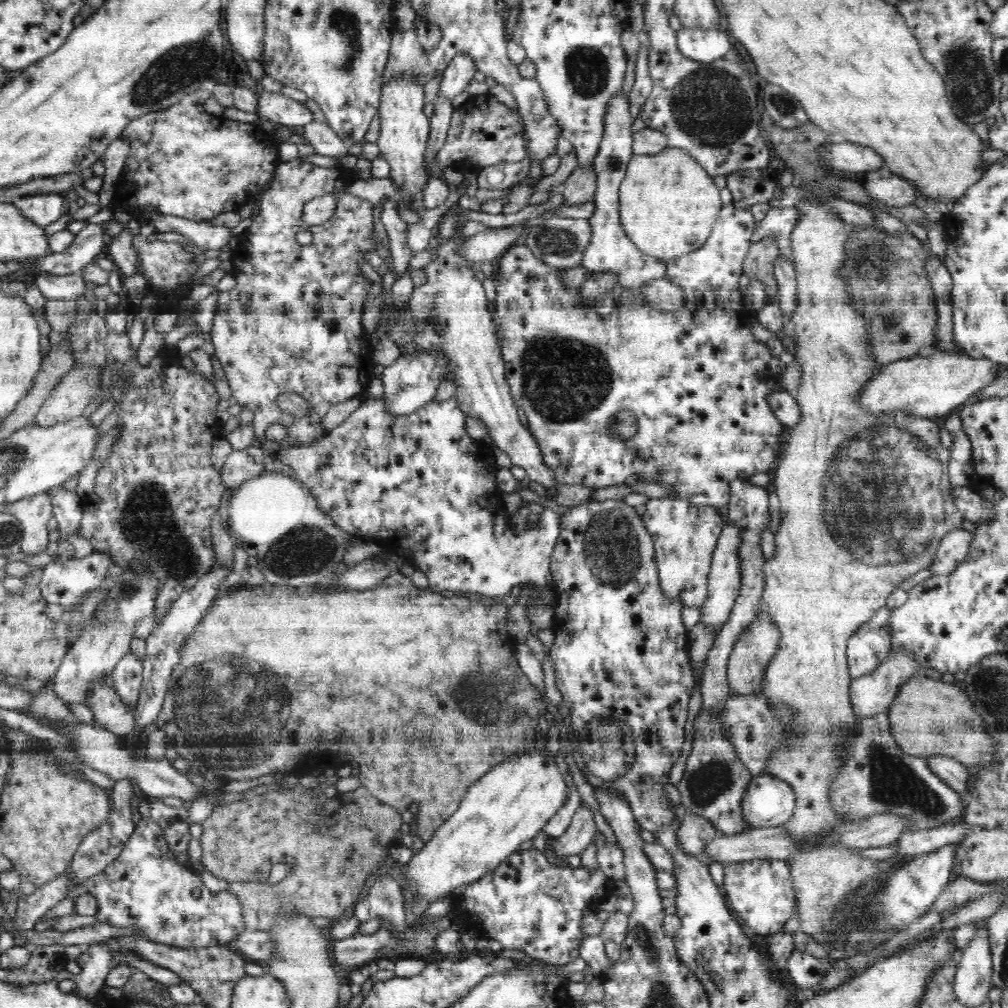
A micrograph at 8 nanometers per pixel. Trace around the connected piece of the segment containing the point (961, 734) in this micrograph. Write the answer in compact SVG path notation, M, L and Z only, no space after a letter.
M919 673L898 688L888 710L889 728L906 754L925 759L932 755L952 756L966 766L984 763L991 759L993 746L988 732L984 732L984 720L973 708L965 691L954 683L946 684Z

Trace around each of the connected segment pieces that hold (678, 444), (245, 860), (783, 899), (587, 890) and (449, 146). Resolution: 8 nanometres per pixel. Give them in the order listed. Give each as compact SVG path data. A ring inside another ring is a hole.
M731 204L723 206L719 212L713 229L704 246L697 247L680 258L668 260L665 277L674 284L682 287L685 294L685 306L673 311L656 310L647 305L644 295L636 294L628 290L622 292L619 306L612 314L601 316L587 306L579 302L578 288L565 288L560 284L560 267L548 266L526 245L514 245L502 254L498 260L498 273L496 278L496 306L495 324L498 326L497 344L500 347L501 357L504 359L506 382L509 384L516 407L522 408L528 422L528 431L534 436L538 447L542 450L544 460L548 467L553 468L559 482L567 485L580 484L590 488L606 488L613 484L622 484L630 476L637 476L645 482L664 484L674 492L678 498L685 498L690 504L696 506L713 506L716 509L724 508L728 504L730 485L738 479L749 479L751 476L772 470L776 462L776 448L781 446L781 432L784 426L773 415L772 408L768 404L768 396L777 386L781 386L781 373L779 359L772 357L770 348L766 343L758 342L750 331L750 326L744 326L740 320L740 312L745 308L743 295L740 293L738 280L743 274L743 264L749 249L751 248L752 232L755 229L754 216L749 209L736 208ZM624 410L632 411L638 418L638 432L632 436L632 440L621 440L620 436L610 434L610 418L617 416Z
M299 784L292 789L268 791L267 794L254 795L249 800L230 801L230 804L224 804L214 808L211 815L201 823L202 836L199 839L203 850L201 864L204 865L204 868L210 874L219 879L224 879L228 881L228 883L261 883L268 880L271 868L275 864L285 862L290 865L289 874L282 880L284 887L290 888L290 890L286 890L286 902L296 902L296 907L299 908L299 912L311 915L312 918L327 917L332 920L332 916L340 916L346 908L354 906L356 896L358 896L358 892L362 890L366 876L368 876L372 870L377 870L381 867L380 864L376 864L376 862L382 862L382 860L390 854L390 848L388 848L388 846L394 846L394 842L398 842L398 838L401 838L403 834L402 831L400 831L400 826L402 826L403 822L400 817L400 812L396 808L392 808L388 803L380 802L365 786L360 785L356 790L349 793L338 793L331 799L328 799L328 797L322 793L322 790L316 789L317 788L306 788Z
M756 858L750 862L736 862L724 864L725 880L724 892L734 913L744 922L744 927L755 932L755 936L768 936L778 933L794 914L796 906L795 894L792 891L792 874L786 861L772 858Z
M525 846L520 852L511 854L494 873L475 882L474 885L467 886L463 895L451 901L447 911L453 912L452 921L462 926L462 929L477 930L483 936L498 941L504 949L522 951L532 959L560 966L580 957L580 946L588 936L582 931L584 910L593 909L613 893L613 880L608 879L600 867L596 870L589 870L582 865L580 868L557 867L548 863L540 850Z
M489 92L469 96L461 105L456 103L445 143L435 156L437 170L440 173L446 168L462 173L477 172L487 166L524 160L529 141L524 138L522 122L519 111L510 109Z

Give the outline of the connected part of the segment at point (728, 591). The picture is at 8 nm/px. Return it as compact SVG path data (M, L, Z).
M728 524L724 526L723 532L720 534L718 544L715 549L715 554L711 562L711 570L708 577L708 594L706 604L701 610L700 622L706 626L715 626L717 630L720 630L730 612L732 607L739 597L739 592L742 586L742 553L740 553L743 546L743 535L745 534L745 528L738 524Z

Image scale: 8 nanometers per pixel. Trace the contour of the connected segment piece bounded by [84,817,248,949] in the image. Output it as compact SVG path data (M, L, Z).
M142 817L132 828L132 834L117 858L84 885L98 901L98 914L95 916L98 923L116 928L131 926L144 939L176 948L207 948L232 943L248 927L242 915L242 902L228 891L212 894L192 868L174 860L175 855L169 852L160 826L151 817Z

